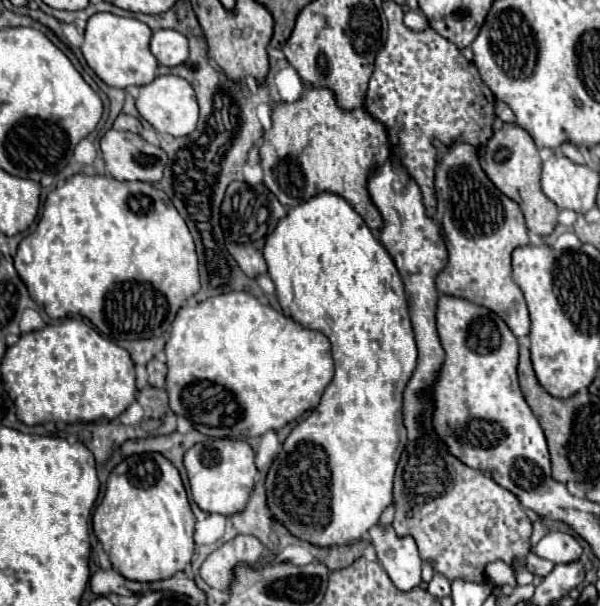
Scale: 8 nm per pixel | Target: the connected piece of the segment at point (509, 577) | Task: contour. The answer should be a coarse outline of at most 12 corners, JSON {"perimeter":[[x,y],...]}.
{"perimeter":[[501,560],[488,564],[485,573],[493,585],[517,585],[514,571]]}

